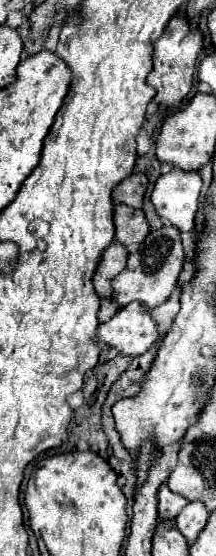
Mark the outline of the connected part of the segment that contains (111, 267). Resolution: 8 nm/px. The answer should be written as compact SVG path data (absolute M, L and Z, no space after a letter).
M113 240L113 244L109 244L101 258L99 258L99 264L97 264L97 270L95 270L95 276L93 276L93 286L95 286L95 292L101 296L101 298L109 298L111 296L111 280L125 268L125 262L127 262L127 248L119 242Z

